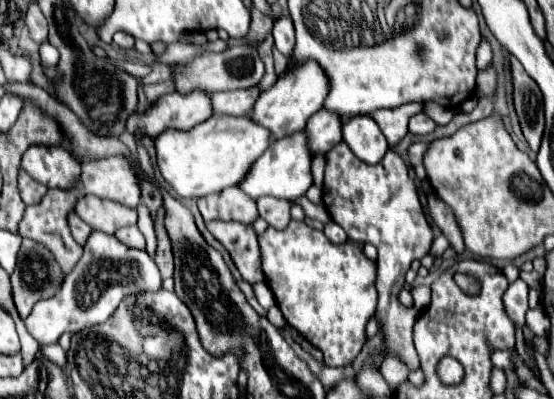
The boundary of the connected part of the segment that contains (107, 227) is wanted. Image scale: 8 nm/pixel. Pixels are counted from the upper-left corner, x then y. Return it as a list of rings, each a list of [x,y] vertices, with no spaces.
[[[96,196],[80,198],[76,204],[76,214],[94,230],[102,230],[106,234],[114,234],[118,228],[132,226],[138,222],[138,212],[134,208]]]

